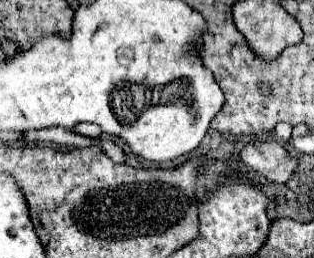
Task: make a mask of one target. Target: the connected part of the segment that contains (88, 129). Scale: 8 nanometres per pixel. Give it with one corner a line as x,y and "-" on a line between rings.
80,123
80,125
74,127
74,133
86,135
86,137
100,137
102,129
98,125
92,125
92,123

